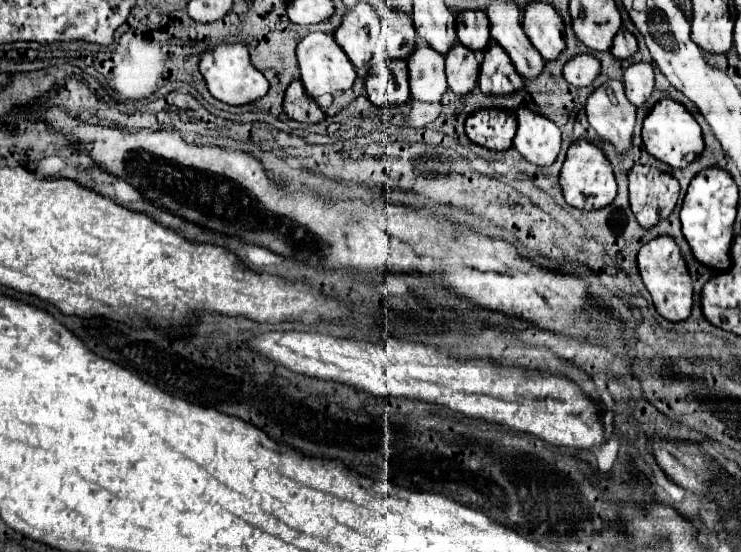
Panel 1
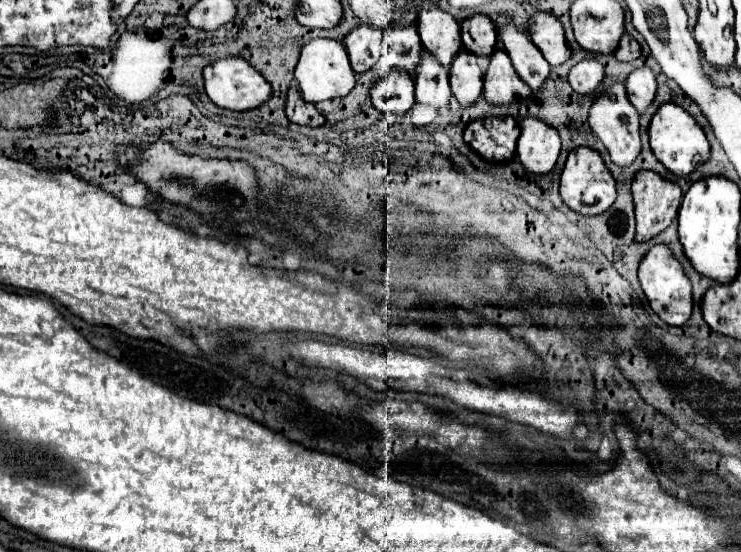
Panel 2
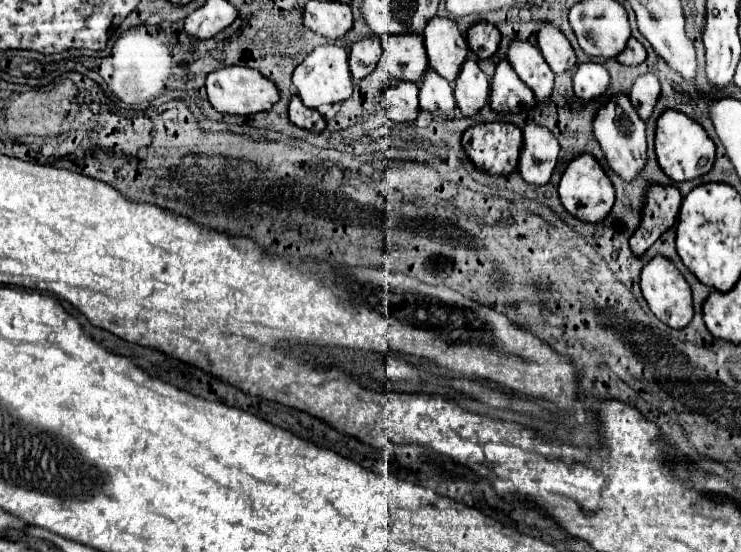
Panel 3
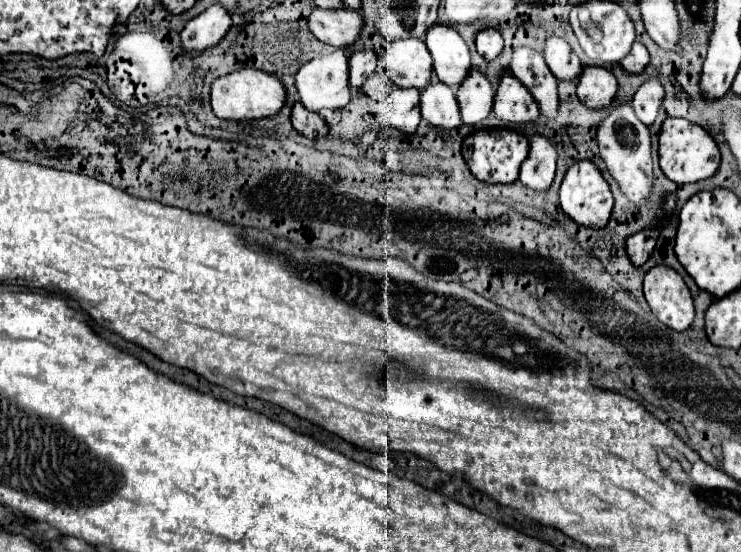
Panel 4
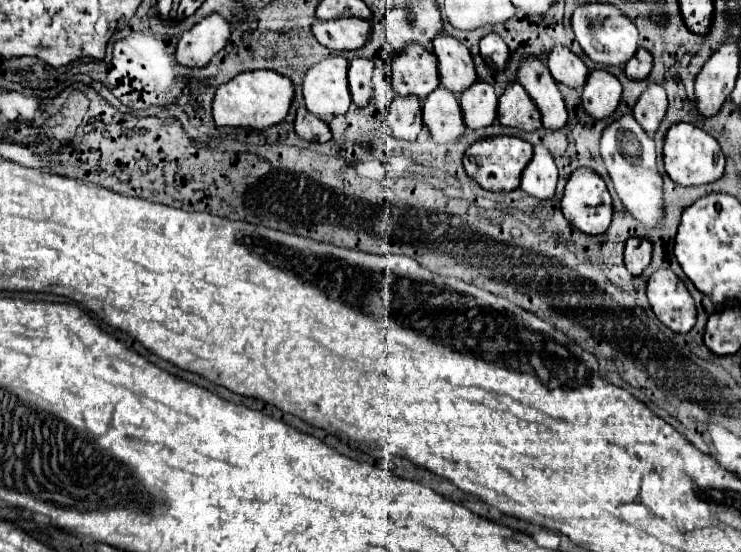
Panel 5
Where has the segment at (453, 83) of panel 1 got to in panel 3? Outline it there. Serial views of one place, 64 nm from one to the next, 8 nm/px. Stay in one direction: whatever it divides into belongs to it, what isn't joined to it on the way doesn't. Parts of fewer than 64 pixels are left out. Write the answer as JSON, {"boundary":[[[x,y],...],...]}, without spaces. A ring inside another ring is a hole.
{"boundary":[[[468,58],[464,62],[464,68],[460,68],[460,76],[456,78],[454,96],[464,116],[474,116],[486,102],[488,102],[488,78],[478,68],[478,62],[474,58]]]}

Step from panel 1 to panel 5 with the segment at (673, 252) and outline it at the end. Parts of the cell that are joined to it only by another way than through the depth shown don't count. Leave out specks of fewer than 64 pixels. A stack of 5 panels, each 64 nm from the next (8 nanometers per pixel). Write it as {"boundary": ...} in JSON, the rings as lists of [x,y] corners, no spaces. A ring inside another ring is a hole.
{"boundary":[[[656,270],[646,284],[656,318],[674,332],[688,332],[696,322],[696,306],[684,282],[672,270]]]}

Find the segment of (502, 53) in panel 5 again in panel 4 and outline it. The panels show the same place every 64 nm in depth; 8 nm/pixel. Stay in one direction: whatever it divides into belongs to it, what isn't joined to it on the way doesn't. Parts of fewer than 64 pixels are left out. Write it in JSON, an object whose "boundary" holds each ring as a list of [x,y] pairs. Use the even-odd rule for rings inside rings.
{"boundary":[[[494,28],[480,30],[476,34],[476,50],[486,60],[494,60],[502,52],[502,34]]]}

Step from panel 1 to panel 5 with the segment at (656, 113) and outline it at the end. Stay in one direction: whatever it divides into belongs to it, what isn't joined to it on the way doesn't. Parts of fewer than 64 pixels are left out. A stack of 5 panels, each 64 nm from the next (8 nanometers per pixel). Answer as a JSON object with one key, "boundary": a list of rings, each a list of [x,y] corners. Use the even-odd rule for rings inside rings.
{"boundary":[[[680,122],[668,128],[664,136],[664,170],[672,178],[672,182],[680,186],[698,186],[714,182],[724,172],[724,154],[718,142],[698,126]]]}

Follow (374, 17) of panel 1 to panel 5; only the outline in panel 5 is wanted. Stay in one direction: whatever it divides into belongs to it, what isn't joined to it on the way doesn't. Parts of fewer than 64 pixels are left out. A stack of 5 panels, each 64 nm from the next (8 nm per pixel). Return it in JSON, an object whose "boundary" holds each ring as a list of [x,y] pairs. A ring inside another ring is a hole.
{"boundary":[[[354,58],[350,62],[348,82],[350,82],[352,100],[356,106],[366,106],[372,98],[372,88],[370,88],[372,72],[374,72],[374,62],[368,58]]]}

